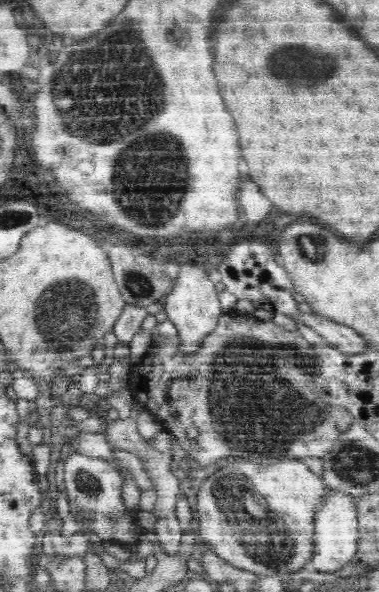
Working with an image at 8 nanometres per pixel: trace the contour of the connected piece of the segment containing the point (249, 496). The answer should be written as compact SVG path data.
M247 459L245 462L229 464L225 468L212 468L213 472L211 475L205 478L199 485L199 490L197 490L197 508L195 508L195 516L198 518L197 533L200 537L203 536L203 540L214 546L216 554L233 566L261 576L286 575L296 570L303 570L303 567L305 569L311 568L311 557L314 552L314 514L317 513L318 506L325 501L330 492L330 488L325 488L326 483L323 480L323 473L315 474L315 470L311 470L311 466L305 465L303 459L281 459L271 460L271 462L275 462L275 464L259 466L257 462Z

